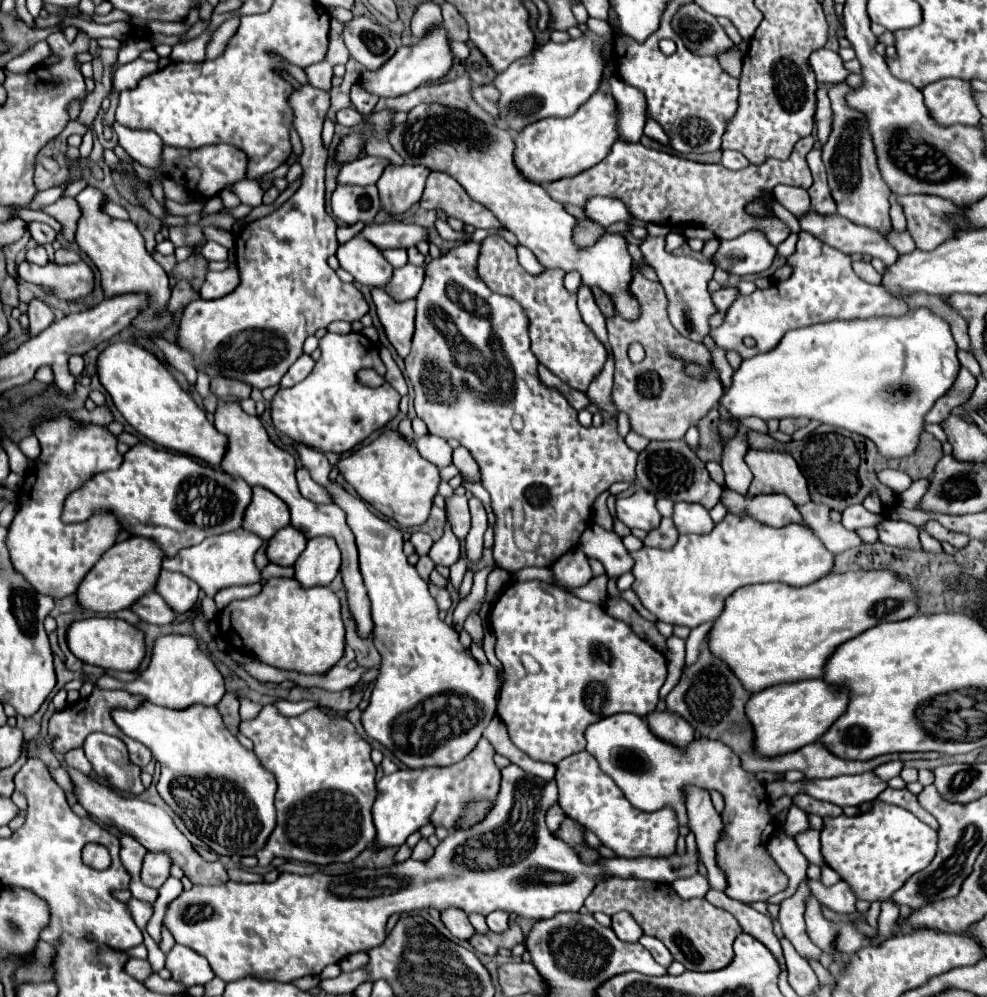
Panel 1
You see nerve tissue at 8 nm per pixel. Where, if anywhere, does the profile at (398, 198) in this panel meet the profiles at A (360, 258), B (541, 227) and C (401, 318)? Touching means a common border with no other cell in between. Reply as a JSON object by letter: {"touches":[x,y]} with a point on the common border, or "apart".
{"A":"apart","B":{"touches":[418,164]},"C":"apart"}

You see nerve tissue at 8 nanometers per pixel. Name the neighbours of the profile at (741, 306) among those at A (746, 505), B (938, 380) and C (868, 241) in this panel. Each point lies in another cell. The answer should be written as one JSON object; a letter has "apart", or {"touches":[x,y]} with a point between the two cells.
{"A":"apart","B":{"touches":[824,323]},"C":{"touches":[828,243]}}

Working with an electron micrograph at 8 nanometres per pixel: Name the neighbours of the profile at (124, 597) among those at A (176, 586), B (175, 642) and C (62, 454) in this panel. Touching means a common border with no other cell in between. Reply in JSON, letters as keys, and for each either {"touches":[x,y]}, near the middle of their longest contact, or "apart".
{"A":{"touches":[156,579]},"B":"apart","C":{"touches":[91,567]}}

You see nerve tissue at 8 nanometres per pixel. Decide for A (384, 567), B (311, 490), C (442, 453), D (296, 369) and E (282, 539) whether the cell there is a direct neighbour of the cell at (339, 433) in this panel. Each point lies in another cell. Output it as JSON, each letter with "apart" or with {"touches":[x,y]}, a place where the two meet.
{"A":{"touches":[309,446]},"B":"apart","C":"apart","D":{"touches":[301,380]},"E":"apart"}

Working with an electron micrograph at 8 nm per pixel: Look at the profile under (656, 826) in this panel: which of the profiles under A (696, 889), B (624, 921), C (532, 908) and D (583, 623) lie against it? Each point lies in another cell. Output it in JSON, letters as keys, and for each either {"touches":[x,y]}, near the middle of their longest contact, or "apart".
{"A":"apart","B":"apart","C":{"touches":[645,856]},"D":{"touches":[570,755]}}

